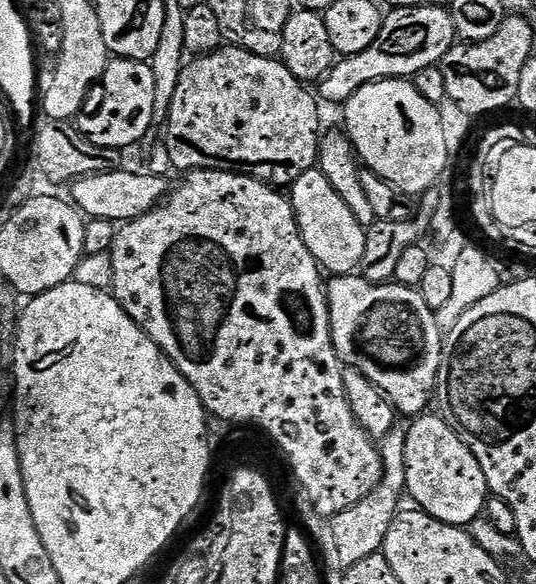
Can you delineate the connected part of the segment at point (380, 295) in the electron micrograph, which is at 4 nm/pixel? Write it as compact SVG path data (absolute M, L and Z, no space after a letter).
M351 274L348 276L334 276L328 284L328 295L330 298L330 329L334 335L334 349L338 351L338 356L341 358L343 365L347 369L361 372L364 378L368 378L376 385L384 395L394 405L399 413L402 412L409 418L417 418L427 411L426 408L430 404L430 399L434 396L434 387L439 387L440 376L438 380L438 371L443 371L444 356L442 360L442 337L444 332L439 327L436 313L428 306L428 302L424 302L421 291L418 288L410 288L407 284L399 284L397 282L387 282L384 284L374 284L371 280L366 279L362 274Z

